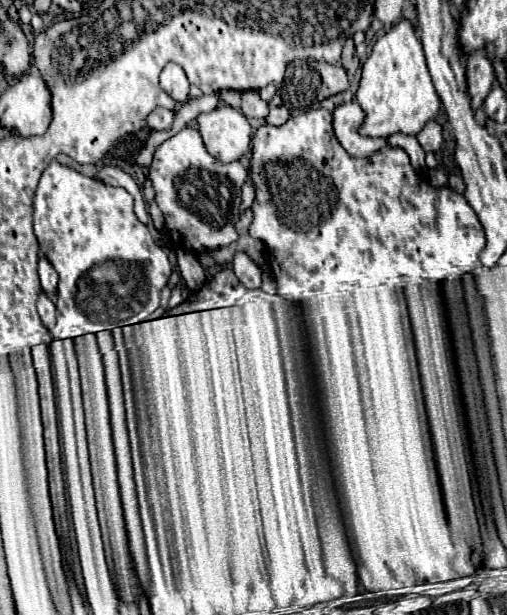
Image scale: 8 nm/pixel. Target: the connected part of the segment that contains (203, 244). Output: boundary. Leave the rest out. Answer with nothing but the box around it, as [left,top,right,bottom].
[149,128,249,254]

